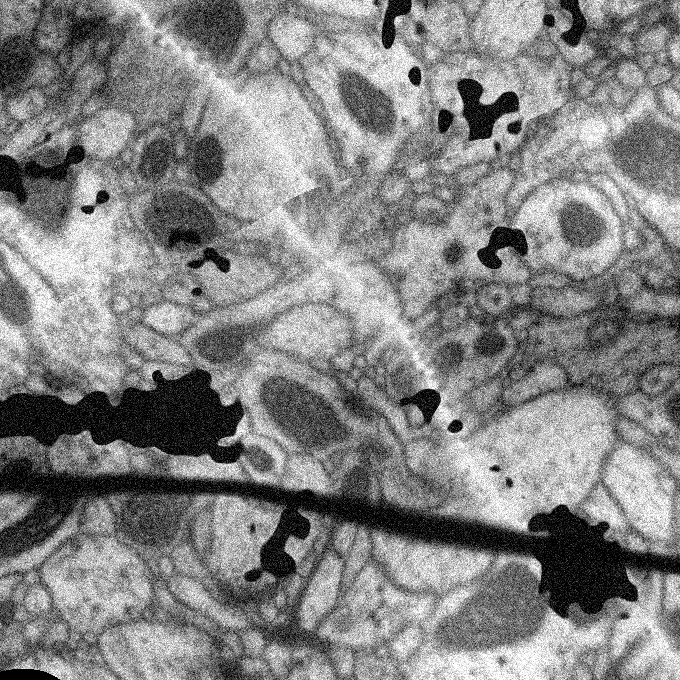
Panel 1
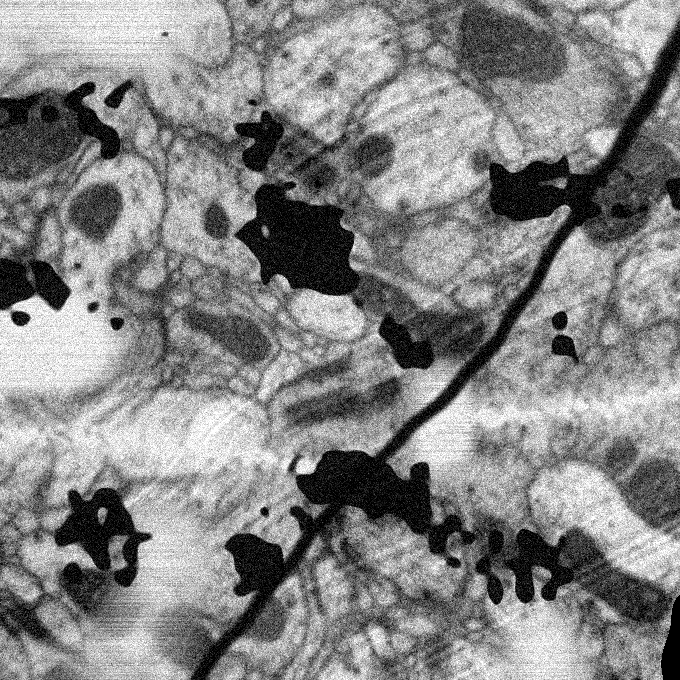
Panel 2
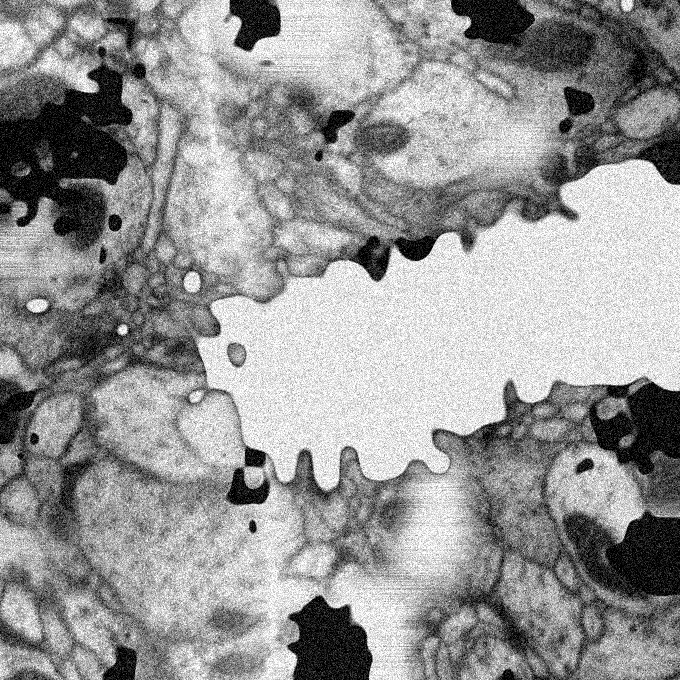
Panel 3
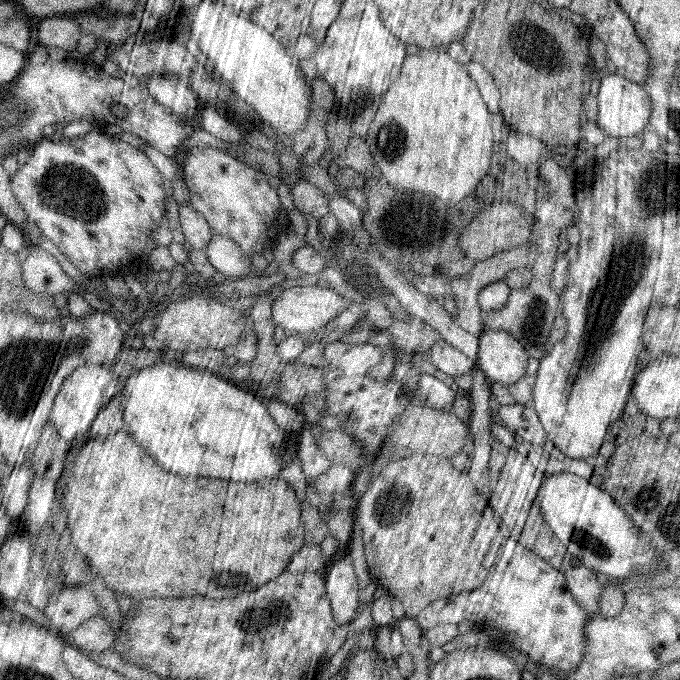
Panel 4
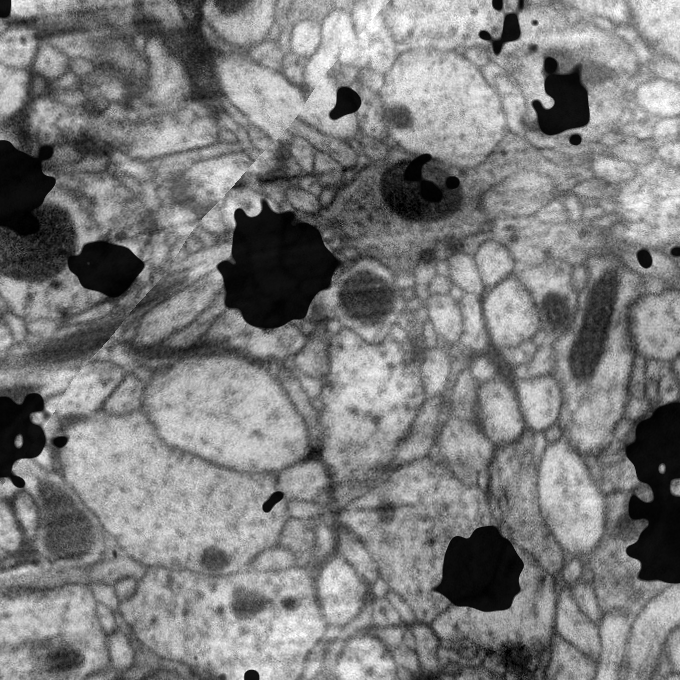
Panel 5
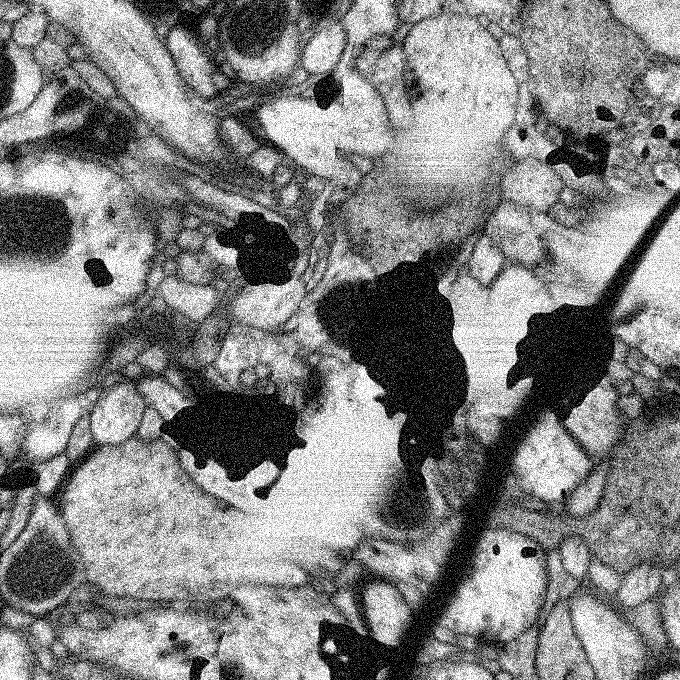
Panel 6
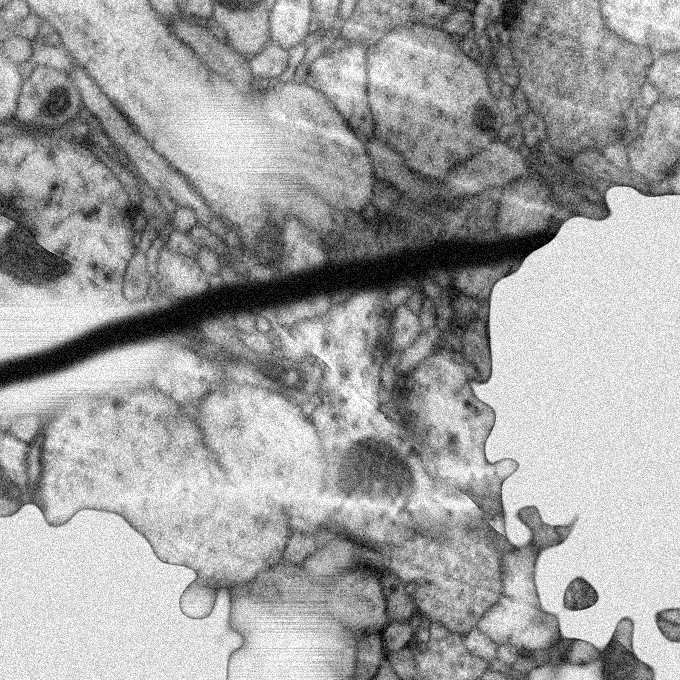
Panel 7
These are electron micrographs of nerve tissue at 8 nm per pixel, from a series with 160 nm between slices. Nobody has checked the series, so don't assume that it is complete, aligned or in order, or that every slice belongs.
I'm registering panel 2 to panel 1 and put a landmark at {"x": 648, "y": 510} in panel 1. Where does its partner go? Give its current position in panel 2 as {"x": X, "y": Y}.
{"x": 46, "y": 504}

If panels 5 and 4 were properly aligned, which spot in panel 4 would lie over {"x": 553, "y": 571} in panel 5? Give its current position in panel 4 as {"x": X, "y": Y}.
{"x": 562, "y": 562}

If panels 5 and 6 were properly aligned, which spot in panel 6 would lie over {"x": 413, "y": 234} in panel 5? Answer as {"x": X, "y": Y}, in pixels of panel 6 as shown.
{"x": 410, "y": 235}

